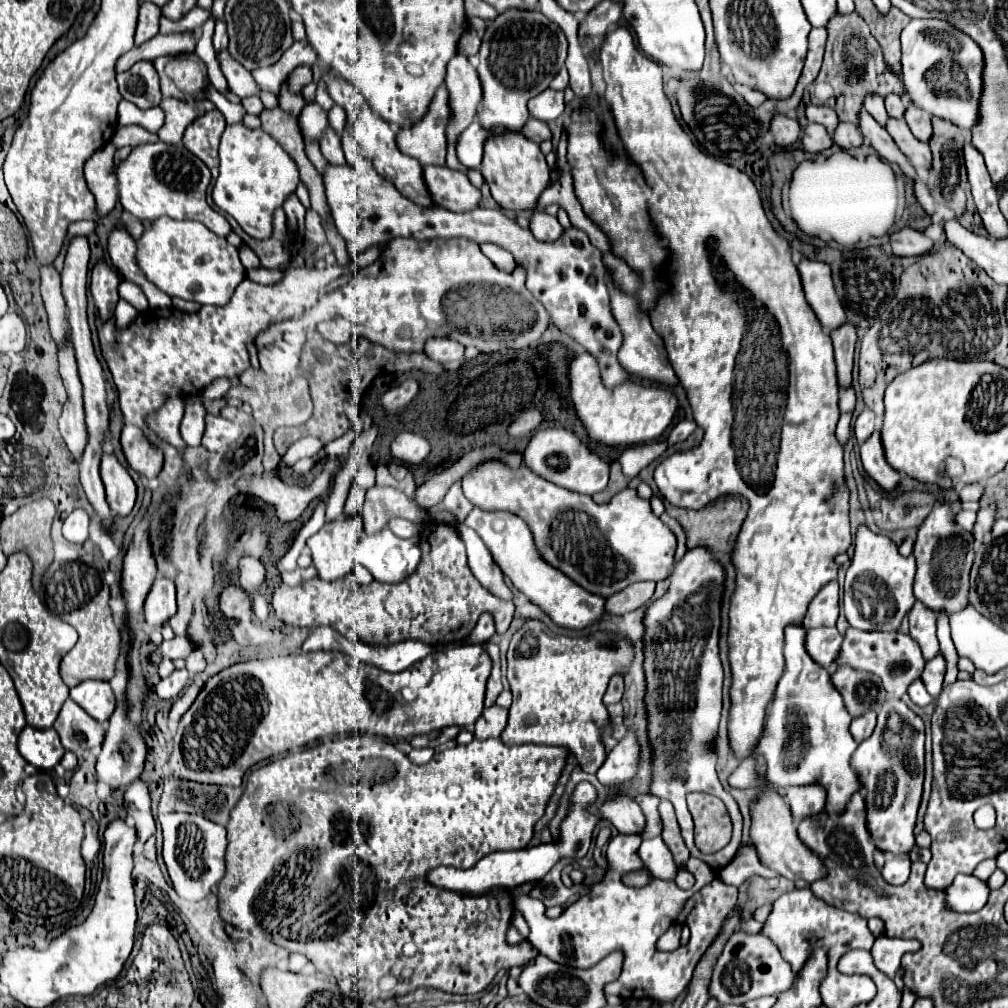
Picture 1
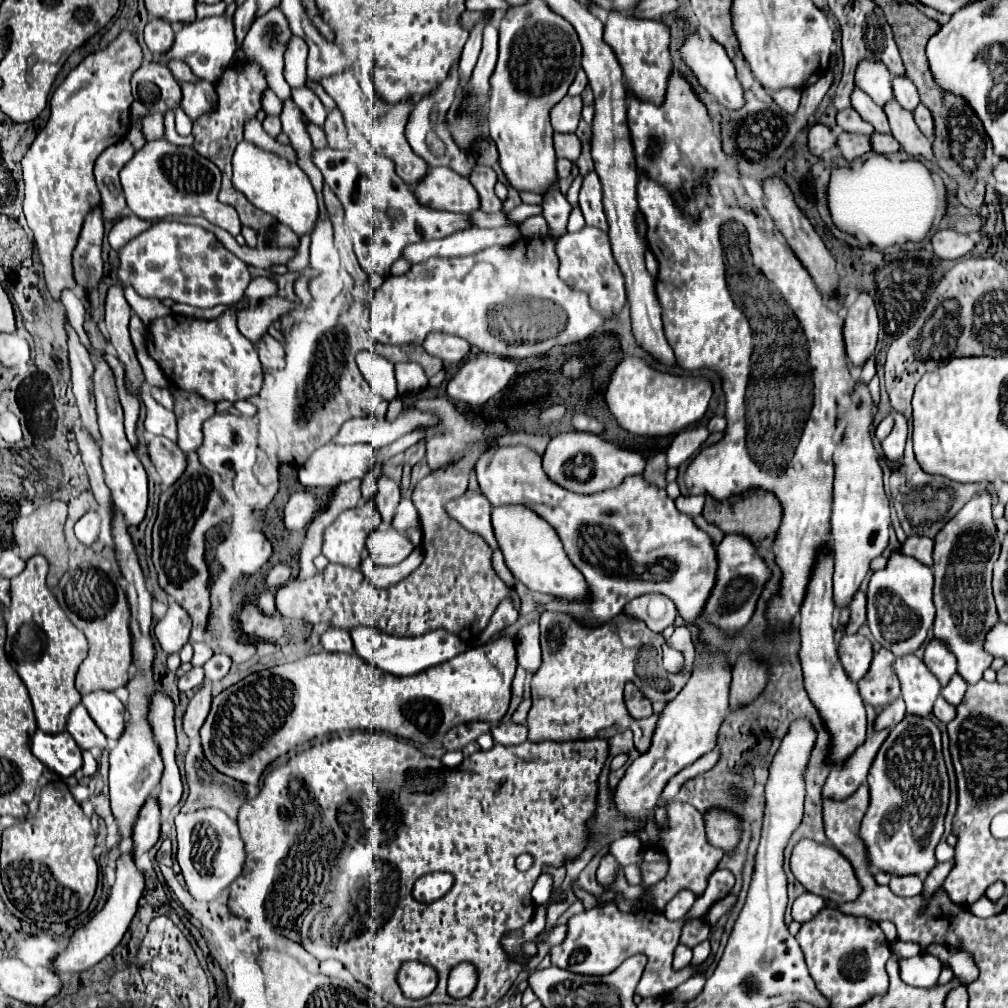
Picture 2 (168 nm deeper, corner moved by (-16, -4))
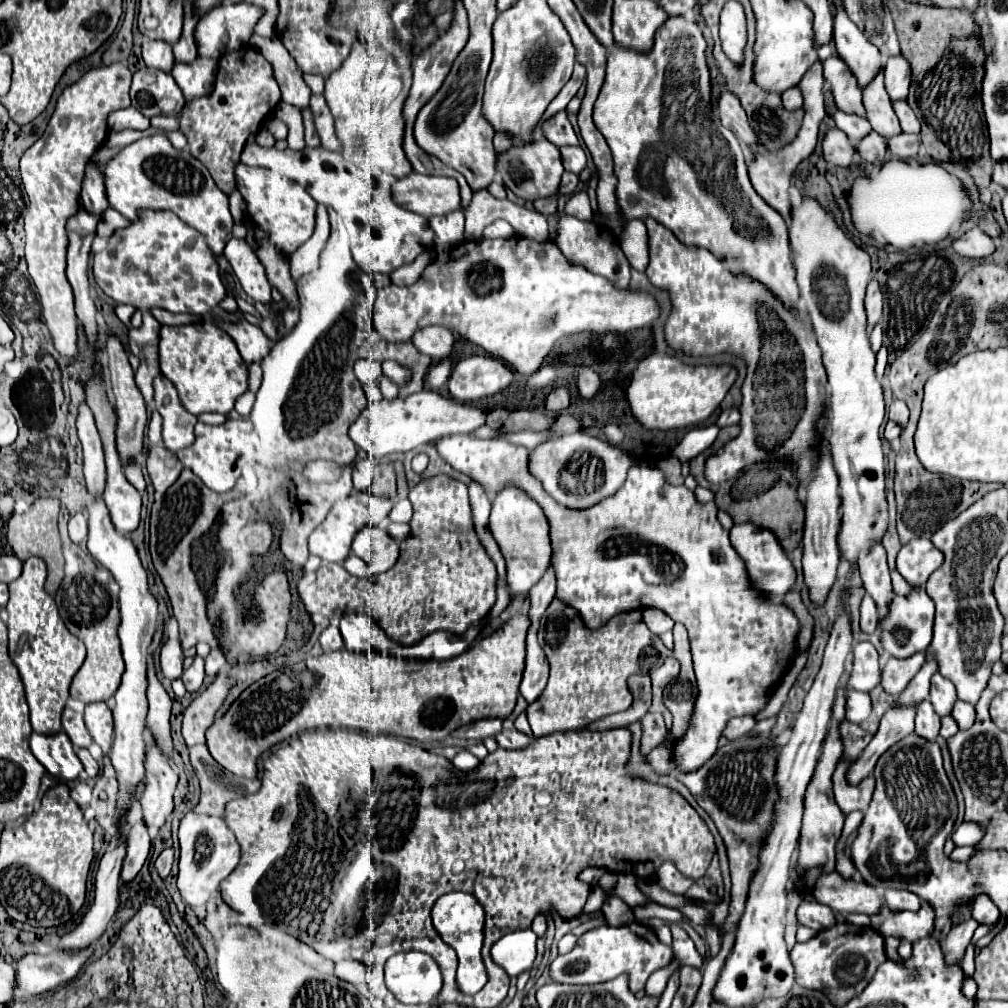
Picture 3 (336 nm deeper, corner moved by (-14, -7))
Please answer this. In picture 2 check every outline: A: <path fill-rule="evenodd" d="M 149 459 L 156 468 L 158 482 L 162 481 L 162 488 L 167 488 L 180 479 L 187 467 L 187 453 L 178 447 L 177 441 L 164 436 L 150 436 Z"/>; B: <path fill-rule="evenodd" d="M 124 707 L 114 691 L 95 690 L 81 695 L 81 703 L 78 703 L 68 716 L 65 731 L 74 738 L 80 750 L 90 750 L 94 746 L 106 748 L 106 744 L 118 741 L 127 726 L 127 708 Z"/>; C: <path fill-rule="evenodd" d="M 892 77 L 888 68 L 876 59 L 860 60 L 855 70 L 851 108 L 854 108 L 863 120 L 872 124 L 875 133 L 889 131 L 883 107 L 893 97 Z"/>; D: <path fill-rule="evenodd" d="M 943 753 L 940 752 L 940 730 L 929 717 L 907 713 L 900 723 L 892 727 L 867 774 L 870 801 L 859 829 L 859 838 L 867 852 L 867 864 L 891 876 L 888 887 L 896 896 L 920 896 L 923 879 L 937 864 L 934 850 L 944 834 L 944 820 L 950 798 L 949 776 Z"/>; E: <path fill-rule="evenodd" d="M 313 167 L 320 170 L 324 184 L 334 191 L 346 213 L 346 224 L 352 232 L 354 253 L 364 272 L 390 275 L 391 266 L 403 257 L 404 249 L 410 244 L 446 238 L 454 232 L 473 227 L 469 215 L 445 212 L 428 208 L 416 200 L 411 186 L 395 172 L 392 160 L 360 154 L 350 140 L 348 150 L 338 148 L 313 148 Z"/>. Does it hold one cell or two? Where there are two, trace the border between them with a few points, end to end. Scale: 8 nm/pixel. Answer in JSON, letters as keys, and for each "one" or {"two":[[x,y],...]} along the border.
{"A":"one","B":{"two":[[81,703],[101,733],[111,742]]},"C":{"two":[[855,87],[860,87],[882,107]]},"D":{"two":[[891,877],[893,875],[913,874],[920,875],[923,878]]},"E":"one"}

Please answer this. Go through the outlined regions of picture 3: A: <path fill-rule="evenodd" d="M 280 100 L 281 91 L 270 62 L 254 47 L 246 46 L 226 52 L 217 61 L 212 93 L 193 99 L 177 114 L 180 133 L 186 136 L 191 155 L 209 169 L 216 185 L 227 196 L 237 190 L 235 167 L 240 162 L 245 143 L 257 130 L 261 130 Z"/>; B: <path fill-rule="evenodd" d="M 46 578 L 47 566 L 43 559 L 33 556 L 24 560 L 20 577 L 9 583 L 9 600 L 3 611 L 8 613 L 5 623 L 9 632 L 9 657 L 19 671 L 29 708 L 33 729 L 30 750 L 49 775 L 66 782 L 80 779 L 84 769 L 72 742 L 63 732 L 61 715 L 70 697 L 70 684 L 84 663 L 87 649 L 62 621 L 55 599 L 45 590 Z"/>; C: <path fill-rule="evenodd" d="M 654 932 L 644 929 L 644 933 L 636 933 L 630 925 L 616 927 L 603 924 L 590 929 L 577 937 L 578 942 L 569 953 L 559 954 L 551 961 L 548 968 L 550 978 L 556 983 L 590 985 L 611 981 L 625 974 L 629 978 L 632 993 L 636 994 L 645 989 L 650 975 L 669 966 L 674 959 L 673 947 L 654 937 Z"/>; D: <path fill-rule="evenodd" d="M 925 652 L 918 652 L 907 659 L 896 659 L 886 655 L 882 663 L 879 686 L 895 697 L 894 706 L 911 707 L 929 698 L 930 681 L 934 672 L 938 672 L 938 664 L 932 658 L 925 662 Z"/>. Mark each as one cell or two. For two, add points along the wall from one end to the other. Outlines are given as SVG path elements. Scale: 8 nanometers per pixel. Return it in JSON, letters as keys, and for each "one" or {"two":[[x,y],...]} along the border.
{"A":"one","B":{"two":[[62,731],[51,734],[33,732]]},"C":"one","D":{"two":[[925,663],[908,681],[897,695],[897,698]]}}

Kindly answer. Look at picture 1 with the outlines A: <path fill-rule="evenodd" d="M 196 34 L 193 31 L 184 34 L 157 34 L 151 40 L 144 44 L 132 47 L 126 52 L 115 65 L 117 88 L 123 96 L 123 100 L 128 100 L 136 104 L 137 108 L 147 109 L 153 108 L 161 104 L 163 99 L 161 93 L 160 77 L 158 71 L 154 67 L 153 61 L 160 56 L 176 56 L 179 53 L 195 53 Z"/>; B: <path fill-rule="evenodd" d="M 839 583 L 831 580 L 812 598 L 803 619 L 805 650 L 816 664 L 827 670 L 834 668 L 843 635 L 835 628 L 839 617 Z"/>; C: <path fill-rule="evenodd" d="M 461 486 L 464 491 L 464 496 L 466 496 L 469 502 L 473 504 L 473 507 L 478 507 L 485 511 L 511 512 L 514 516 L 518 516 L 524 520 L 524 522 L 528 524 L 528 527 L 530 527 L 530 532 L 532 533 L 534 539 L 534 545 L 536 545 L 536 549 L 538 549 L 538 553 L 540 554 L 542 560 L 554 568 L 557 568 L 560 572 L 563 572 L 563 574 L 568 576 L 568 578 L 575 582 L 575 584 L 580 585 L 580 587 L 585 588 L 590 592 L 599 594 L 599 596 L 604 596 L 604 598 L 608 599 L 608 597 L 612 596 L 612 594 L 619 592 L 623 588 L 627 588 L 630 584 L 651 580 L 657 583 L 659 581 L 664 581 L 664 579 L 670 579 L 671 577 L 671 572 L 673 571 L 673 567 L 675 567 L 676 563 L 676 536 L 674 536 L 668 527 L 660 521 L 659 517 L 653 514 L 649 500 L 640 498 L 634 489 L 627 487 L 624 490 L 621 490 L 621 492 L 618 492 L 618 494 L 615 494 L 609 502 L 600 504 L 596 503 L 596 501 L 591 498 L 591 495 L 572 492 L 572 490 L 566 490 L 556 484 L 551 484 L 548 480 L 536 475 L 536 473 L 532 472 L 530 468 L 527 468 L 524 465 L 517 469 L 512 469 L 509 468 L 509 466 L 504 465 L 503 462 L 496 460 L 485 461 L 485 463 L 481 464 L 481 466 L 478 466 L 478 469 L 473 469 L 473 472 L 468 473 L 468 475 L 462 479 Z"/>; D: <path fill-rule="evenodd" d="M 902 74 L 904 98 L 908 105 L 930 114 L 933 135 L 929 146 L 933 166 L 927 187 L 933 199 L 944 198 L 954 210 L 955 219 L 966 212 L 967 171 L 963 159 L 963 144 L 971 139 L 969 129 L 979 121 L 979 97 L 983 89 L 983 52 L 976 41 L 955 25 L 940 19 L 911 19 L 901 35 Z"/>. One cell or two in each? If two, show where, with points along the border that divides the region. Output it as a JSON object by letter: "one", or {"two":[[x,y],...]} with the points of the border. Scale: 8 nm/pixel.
{"A":{"two":[[152,61],[148,59],[136,61],[117,75]]},"B":{"two":[[834,627],[818,626],[809,627],[806,630]]},"C":"one","D":{"two":[[931,117],[941,117],[959,127],[968,129]]}}

